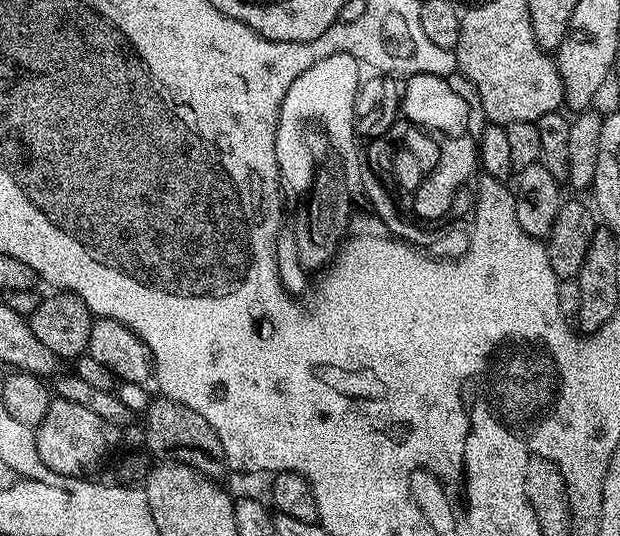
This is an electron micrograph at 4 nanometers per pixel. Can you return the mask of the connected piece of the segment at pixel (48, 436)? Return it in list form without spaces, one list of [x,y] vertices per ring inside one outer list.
[[[56,396],[46,408],[46,416],[35,426],[38,456],[46,468],[55,474],[78,478],[87,475],[112,450],[117,431],[102,416],[74,404],[70,400]]]

